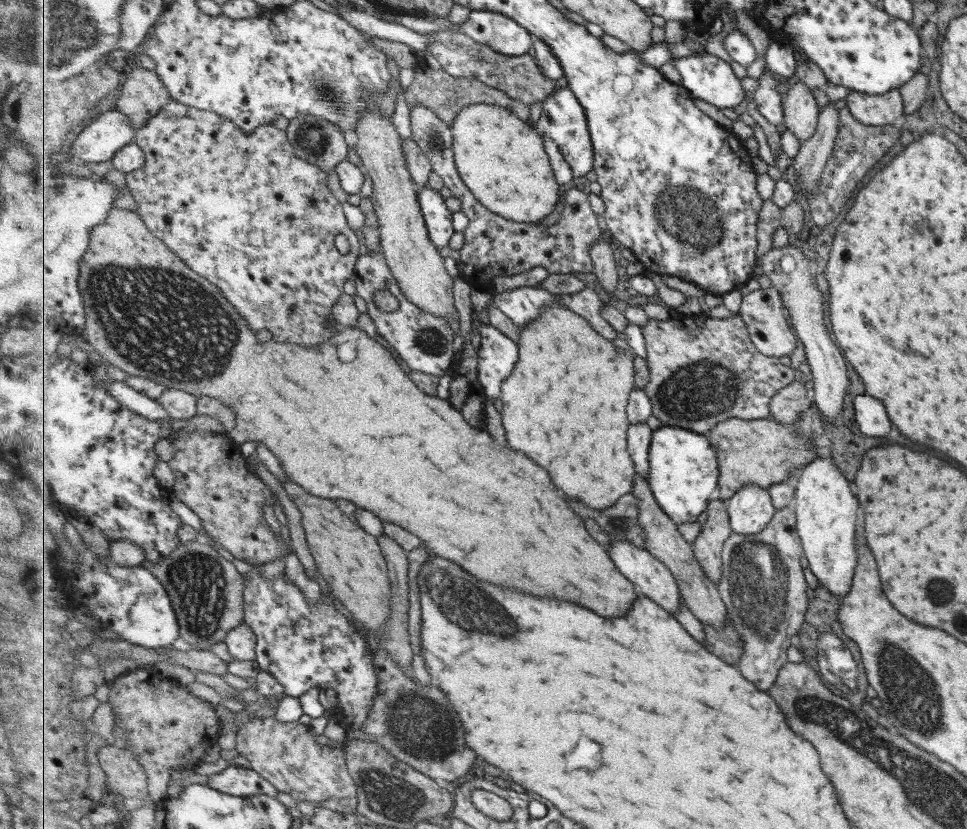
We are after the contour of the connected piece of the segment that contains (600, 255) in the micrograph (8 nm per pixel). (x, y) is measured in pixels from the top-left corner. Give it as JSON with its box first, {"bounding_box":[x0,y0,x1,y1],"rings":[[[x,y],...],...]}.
{"bounding_box":[591,236,619,295],"rings":[[[605,236],[600,238],[593,247],[591,247],[591,260],[593,260],[592,273],[602,289],[613,295],[619,286],[619,274],[617,274],[618,255],[614,254],[615,248],[611,246],[610,239]]]}

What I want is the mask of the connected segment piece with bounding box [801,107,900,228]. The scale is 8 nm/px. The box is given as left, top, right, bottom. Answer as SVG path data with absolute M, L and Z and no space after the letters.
M846 107L838 110L838 119L840 124L836 132L837 138L834 138L832 151L820 174L818 187L812 192L801 188L807 199L811 220L818 228L829 224L838 215L840 208L850 197L855 179L861 180L865 172L875 166L876 162L883 158L883 154L900 140L898 129L891 124L867 127L857 122Z

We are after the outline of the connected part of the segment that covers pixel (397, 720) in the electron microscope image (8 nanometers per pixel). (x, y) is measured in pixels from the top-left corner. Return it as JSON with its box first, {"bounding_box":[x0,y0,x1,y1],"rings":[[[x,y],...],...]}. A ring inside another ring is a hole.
{"bounding_box":[363,644,477,787],"rings":[[[380,644],[380,648],[373,651],[373,654],[374,667],[380,680],[379,692],[374,707],[370,710],[368,722],[363,726],[363,732],[399,760],[453,787],[454,781],[457,778],[462,779],[477,760],[477,752],[473,752],[465,744],[463,722],[461,732],[457,732],[457,714],[453,704],[439,688],[427,688],[417,684],[412,675],[392,658],[384,645]]]}

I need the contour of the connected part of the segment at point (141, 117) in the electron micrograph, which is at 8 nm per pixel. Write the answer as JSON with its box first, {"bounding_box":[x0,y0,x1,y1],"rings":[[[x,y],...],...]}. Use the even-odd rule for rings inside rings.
{"bounding_box":[117,68,174,130],"rings":[[[137,68],[123,83],[125,88],[117,102],[117,111],[125,114],[136,130],[143,128],[161,109],[174,101],[156,70]]]}

